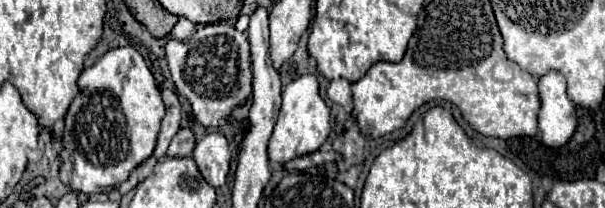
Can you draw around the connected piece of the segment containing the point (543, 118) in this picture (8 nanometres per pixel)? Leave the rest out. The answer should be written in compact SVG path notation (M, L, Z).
M549 71L539 77L539 99L541 109L537 115L541 141L547 147L565 145L577 127L575 105L565 93L565 77L559 71Z

